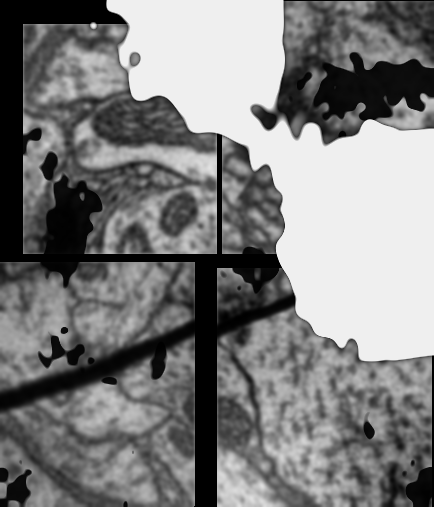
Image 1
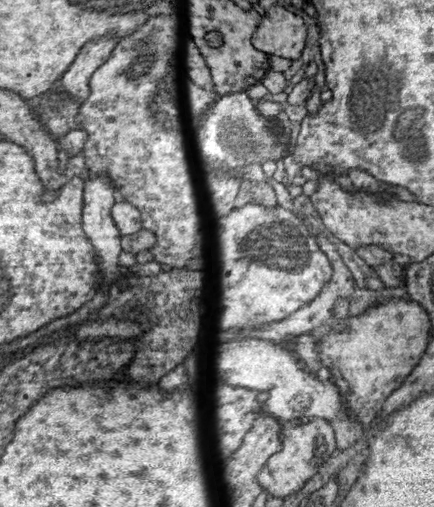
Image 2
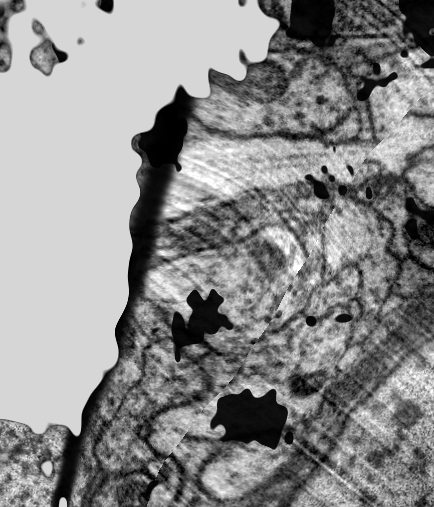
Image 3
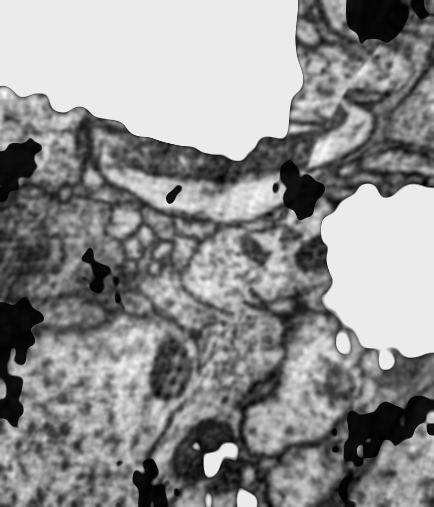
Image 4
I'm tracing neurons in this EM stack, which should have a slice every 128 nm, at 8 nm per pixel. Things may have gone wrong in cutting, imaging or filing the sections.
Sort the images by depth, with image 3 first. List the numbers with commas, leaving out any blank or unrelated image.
3, 4, 1, 2

